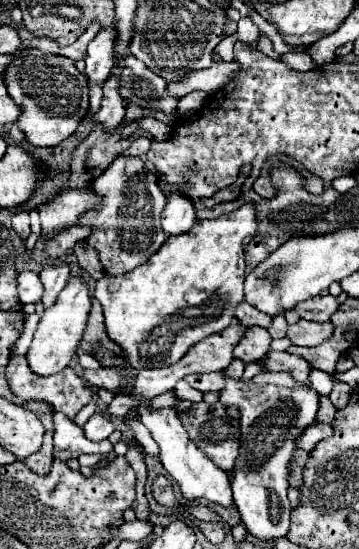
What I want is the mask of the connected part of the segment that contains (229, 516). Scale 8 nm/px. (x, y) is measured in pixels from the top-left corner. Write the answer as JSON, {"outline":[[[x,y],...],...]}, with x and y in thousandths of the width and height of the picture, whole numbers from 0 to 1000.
{"outline":[[[557,909],[552,914],[563,920],[582,920],[582,923],[602,933],[613,933],[618,947],[624,947],[624,951],[635,951],[635,958],[641,958],[641,962],[646,962],[646,958],[657,958],[657,954],[669,954],[669,940],[663,940],[663,933],[657,933],[657,922],[652,922],[652,918],[646,918],[646,922],[635,922],[635,925],[624,925],[624,922],[602,920],[571,909]]]}

